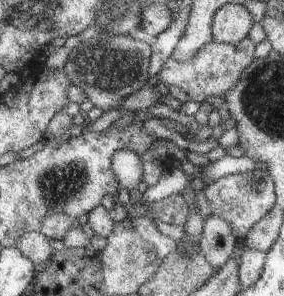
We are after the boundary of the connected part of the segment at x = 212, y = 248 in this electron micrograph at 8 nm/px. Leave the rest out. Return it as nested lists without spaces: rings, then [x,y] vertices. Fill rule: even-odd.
[[[211,215],[205,218],[198,244],[207,261],[219,269],[229,259],[237,245],[237,239],[225,218]]]

